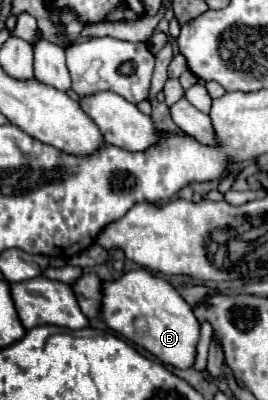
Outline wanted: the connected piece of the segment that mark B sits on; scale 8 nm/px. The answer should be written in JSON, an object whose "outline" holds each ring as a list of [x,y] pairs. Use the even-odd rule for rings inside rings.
{"outline":[[[131,270],[131,272],[125,272],[115,282],[103,282],[101,316],[111,330],[125,336],[127,340],[133,340],[141,348],[149,350],[161,362],[175,368],[191,368],[195,364],[201,324],[195,318],[193,308],[163,278],[155,278],[145,270]],[[137,316],[143,316],[149,324],[149,332],[145,336],[135,334],[133,322]]]}

